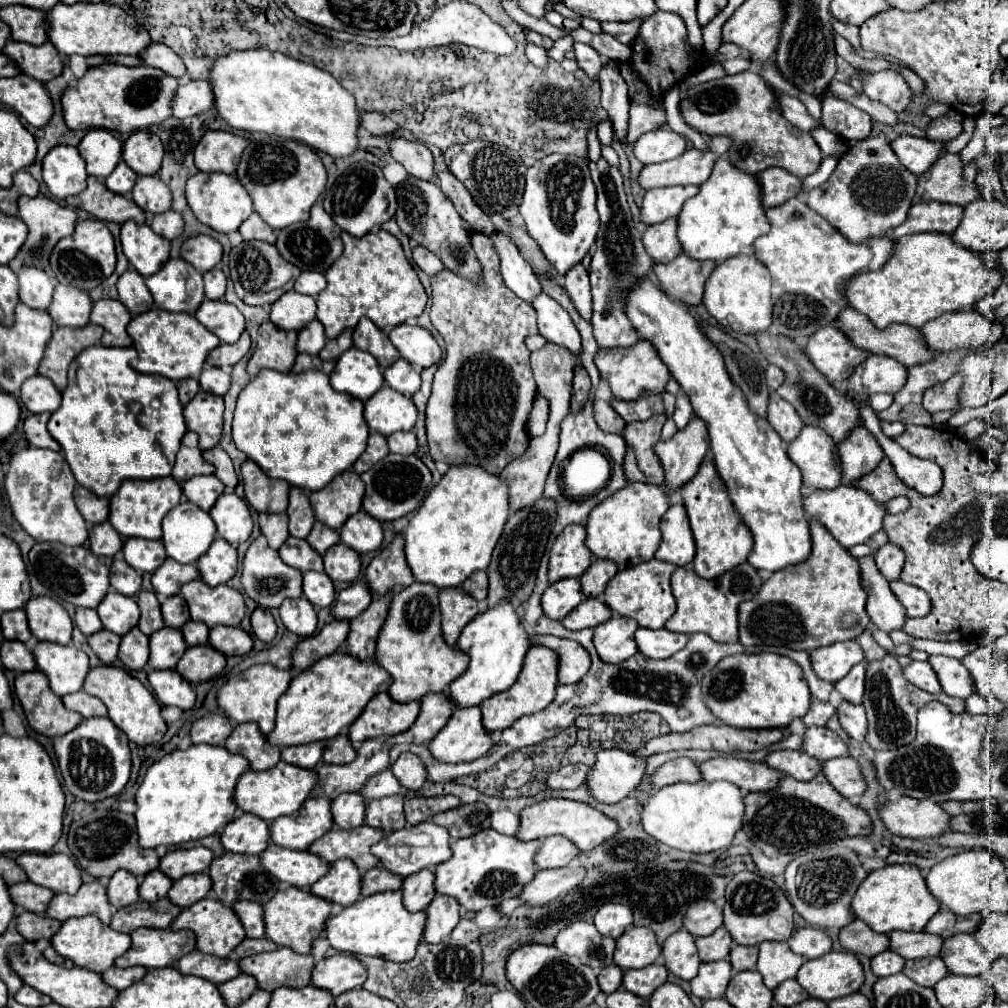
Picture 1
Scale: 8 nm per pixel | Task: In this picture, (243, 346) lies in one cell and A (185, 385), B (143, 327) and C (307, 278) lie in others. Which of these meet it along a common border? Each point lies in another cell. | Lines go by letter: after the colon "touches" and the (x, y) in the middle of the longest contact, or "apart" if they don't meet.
A: apart
B: touches (209, 352)
C: apart

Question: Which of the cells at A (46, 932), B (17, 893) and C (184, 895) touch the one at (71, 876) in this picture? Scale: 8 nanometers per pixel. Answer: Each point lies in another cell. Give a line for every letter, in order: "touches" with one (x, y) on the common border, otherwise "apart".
A: apart
B: touches (42, 886)
C: apart

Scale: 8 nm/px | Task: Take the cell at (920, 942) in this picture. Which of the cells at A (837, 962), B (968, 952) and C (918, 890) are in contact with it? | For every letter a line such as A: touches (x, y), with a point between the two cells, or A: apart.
A: apart
B: touches (941, 947)
C: touches (905, 930)

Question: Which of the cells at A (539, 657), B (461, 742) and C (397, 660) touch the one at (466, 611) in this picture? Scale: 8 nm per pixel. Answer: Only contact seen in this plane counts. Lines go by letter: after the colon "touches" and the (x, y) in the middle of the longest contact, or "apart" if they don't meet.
A: apart
B: apart
C: touches (440, 622)

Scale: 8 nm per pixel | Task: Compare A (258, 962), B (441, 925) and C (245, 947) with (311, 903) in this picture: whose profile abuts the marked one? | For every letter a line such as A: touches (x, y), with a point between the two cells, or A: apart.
A: touches (293, 950)
B: apart
C: touches (271, 940)

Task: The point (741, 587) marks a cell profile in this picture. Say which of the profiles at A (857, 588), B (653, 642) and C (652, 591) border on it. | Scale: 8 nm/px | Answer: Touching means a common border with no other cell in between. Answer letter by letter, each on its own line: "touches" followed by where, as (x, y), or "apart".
A: touches (739, 612)
B: touches (676, 632)
C: touches (673, 595)

